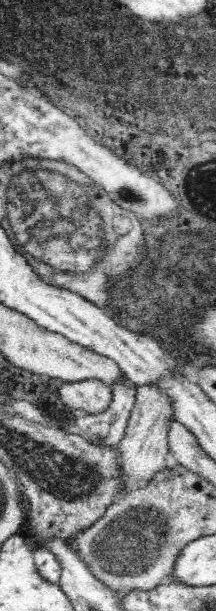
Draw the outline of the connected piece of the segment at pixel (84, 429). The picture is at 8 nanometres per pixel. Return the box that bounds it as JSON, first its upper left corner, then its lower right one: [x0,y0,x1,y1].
[73,377,137,446]

